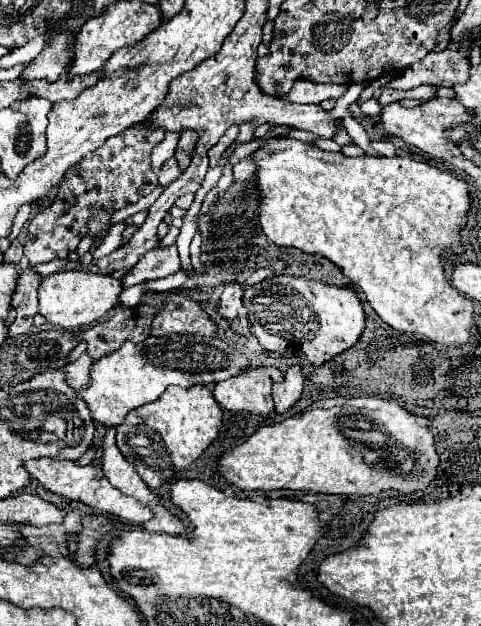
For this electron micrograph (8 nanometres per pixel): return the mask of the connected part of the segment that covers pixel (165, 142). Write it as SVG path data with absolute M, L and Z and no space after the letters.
M168 131L166 137L152 149L150 159L152 159L152 171L154 171L156 175L160 173L162 165L164 165L170 157L174 157L174 151L176 151L178 141L180 141L180 131Z

